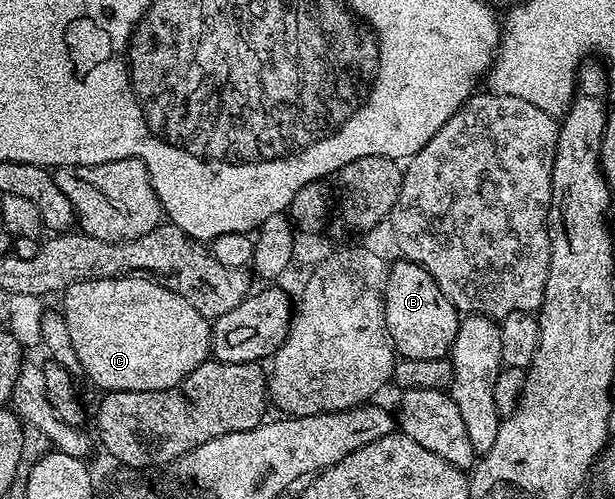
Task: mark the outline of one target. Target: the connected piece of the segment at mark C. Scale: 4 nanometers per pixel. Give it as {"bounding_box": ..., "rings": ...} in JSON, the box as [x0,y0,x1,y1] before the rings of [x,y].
{"bounding_box":[60,275,211,391],"rings":[[[123,275],[121,277],[109,277],[108,279],[91,279],[90,281],[72,283],[61,294],[60,300],[62,300],[60,312],[66,319],[68,335],[72,335],[72,347],[76,347],[76,355],[82,364],[82,373],[85,376],[90,376],[99,385],[99,390],[164,391],[168,387],[179,385],[185,377],[192,375],[192,371],[196,371],[196,367],[200,367],[211,356],[211,322],[204,315],[200,315],[200,311],[196,311],[196,307],[192,307],[192,303],[188,303],[188,299],[184,299],[180,295],[176,295],[176,291],[164,287],[161,280],[151,279],[146,275]]]}

